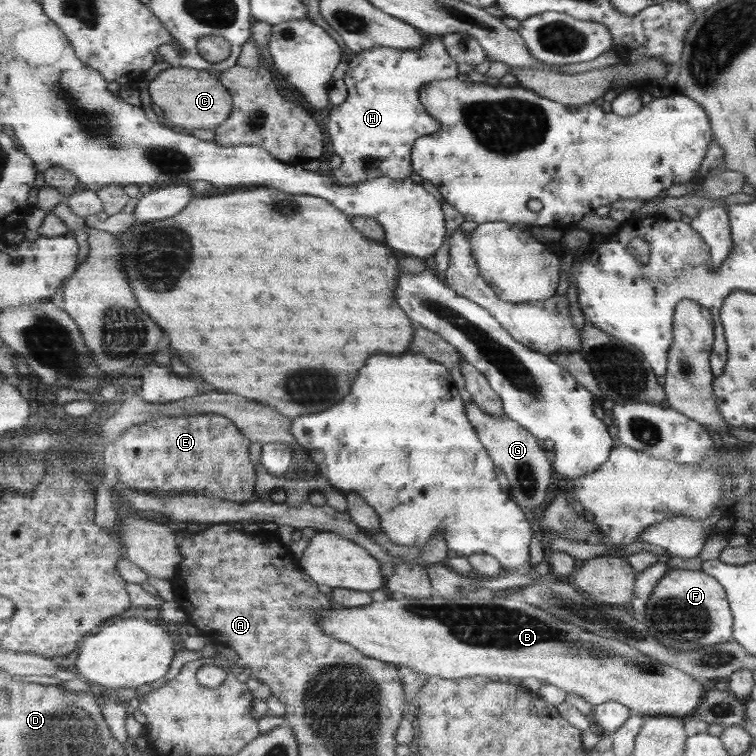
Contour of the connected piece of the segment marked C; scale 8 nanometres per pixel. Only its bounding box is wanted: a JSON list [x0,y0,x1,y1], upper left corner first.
[149,66,235,131]

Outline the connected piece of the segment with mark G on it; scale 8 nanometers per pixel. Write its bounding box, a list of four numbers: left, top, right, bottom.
[468,402,555,511]

